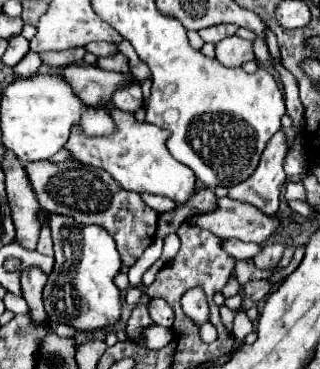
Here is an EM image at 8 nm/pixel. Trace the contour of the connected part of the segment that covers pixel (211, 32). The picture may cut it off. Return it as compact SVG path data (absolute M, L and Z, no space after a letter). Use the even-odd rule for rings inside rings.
M218 24L218 26L204 28L204 30L200 30L198 34L200 34L200 38L202 38L204 42L216 44L216 42L220 42L220 40L226 38L226 36L232 36L236 30L238 30L236 24Z

